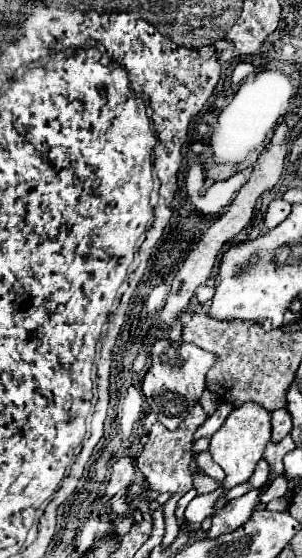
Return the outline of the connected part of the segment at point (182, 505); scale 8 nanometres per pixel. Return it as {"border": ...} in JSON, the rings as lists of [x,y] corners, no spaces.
{"border":[[[192,488],[188,491],[178,502],[175,510],[175,516],[177,518],[177,523],[181,526],[185,520],[184,511],[189,504],[189,502],[197,495],[197,491]]]}

